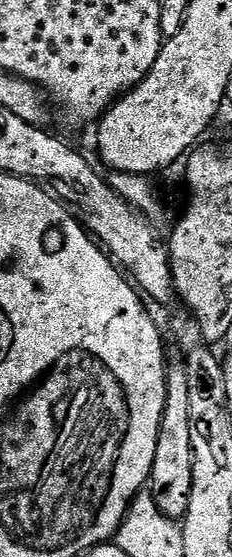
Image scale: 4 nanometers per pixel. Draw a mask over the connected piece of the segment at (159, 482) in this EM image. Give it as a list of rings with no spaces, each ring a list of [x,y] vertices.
[[[183,361],[168,362],[166,376],[166,408],[158,432],[158,448],[154,451],[154,468],[150,493],[158,508],[168,518],[182,520],[190,508],[190,488],[194,484],[194,444],[190,440],[190,380]]]

